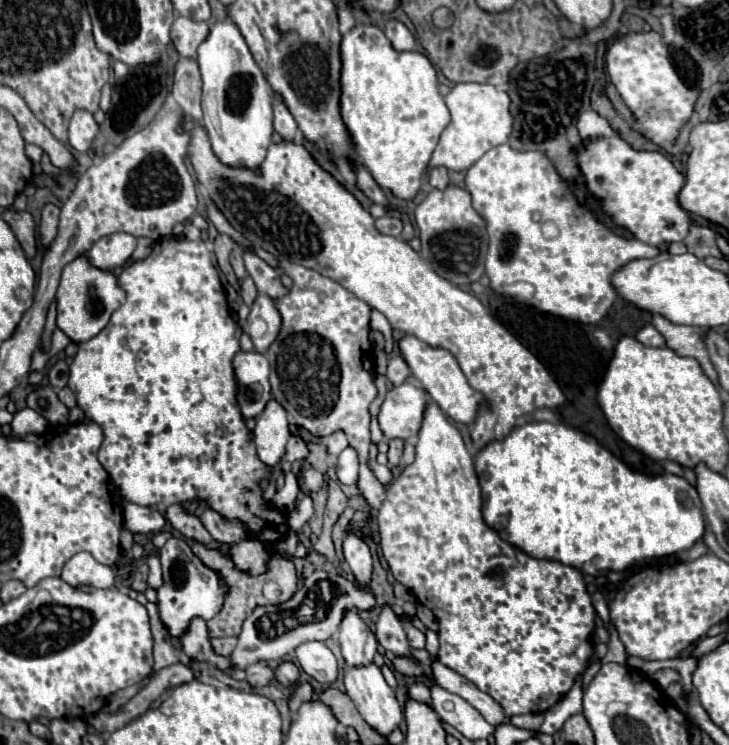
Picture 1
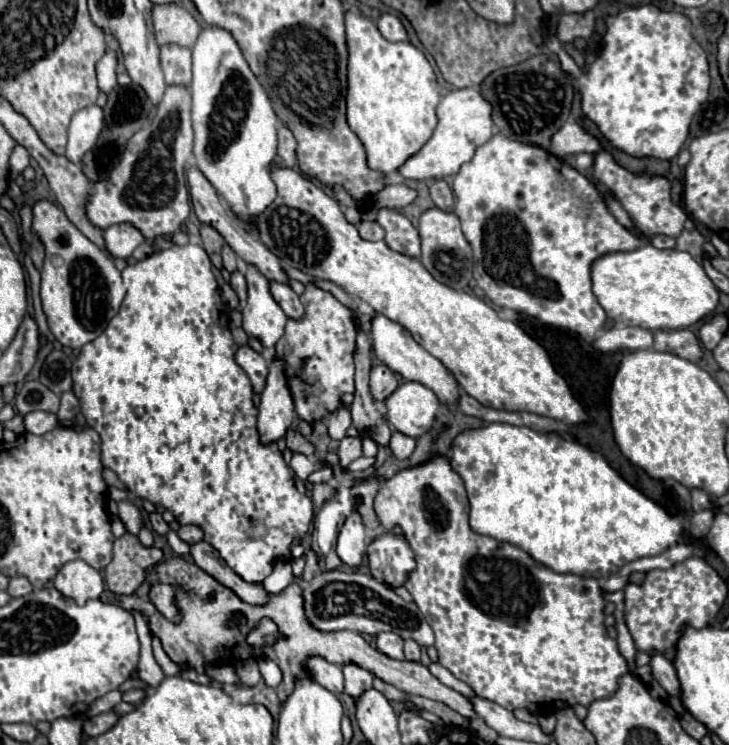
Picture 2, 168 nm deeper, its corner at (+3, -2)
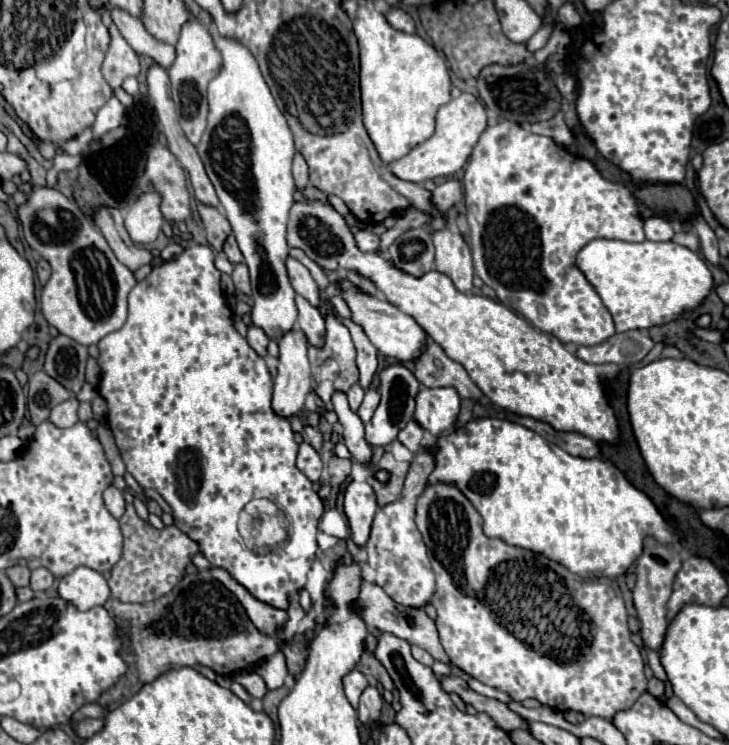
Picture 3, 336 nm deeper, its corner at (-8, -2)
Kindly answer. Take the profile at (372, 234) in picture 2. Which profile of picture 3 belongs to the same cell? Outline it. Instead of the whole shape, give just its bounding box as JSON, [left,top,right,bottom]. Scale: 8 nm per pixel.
[355,231,381,251]

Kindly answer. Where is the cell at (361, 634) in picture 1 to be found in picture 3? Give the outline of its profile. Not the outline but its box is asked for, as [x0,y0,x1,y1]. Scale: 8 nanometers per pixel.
[359,685,383,725]

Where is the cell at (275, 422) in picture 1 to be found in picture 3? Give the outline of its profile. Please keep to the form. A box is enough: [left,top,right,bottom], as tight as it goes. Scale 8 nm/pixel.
[273,331,313,419]

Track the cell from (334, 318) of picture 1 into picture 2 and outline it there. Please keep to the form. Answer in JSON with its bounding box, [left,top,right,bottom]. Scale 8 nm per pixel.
[276,285,356,423]

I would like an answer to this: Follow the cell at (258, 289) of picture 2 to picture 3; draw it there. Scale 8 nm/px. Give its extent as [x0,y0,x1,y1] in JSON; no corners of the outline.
[197,27,297,341]

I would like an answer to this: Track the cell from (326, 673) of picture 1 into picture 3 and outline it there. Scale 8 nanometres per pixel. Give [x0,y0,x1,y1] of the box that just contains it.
[343,669,369,709]

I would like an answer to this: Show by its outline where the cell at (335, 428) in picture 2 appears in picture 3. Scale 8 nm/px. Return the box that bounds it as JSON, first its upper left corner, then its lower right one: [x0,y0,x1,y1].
[347,385,365,413]

